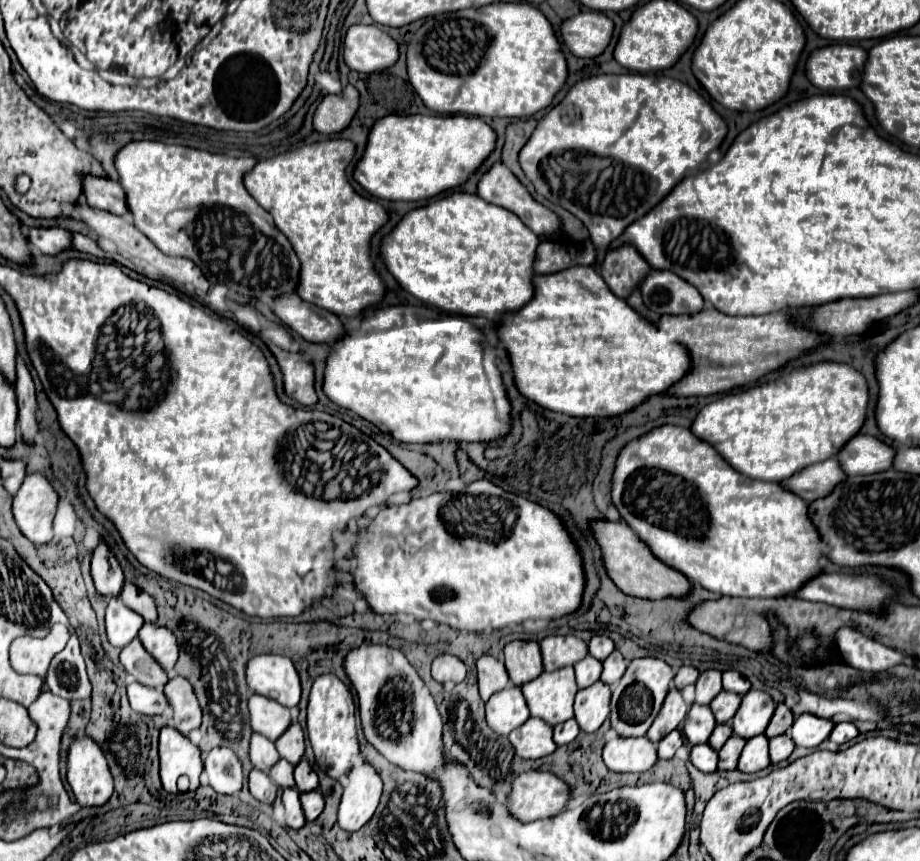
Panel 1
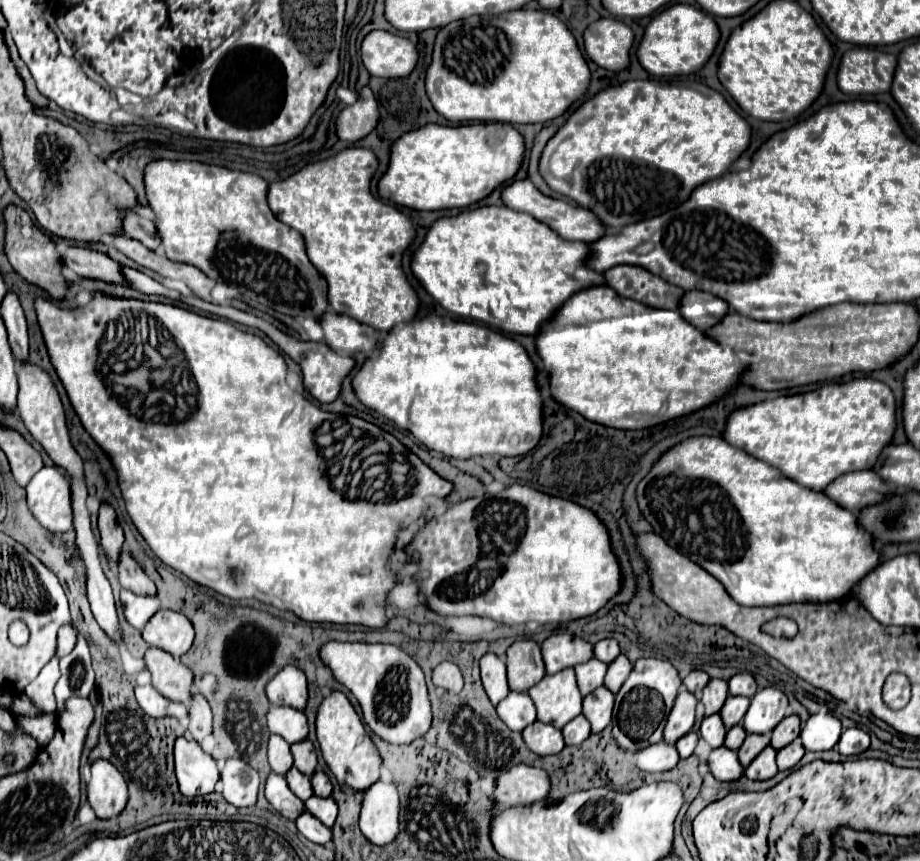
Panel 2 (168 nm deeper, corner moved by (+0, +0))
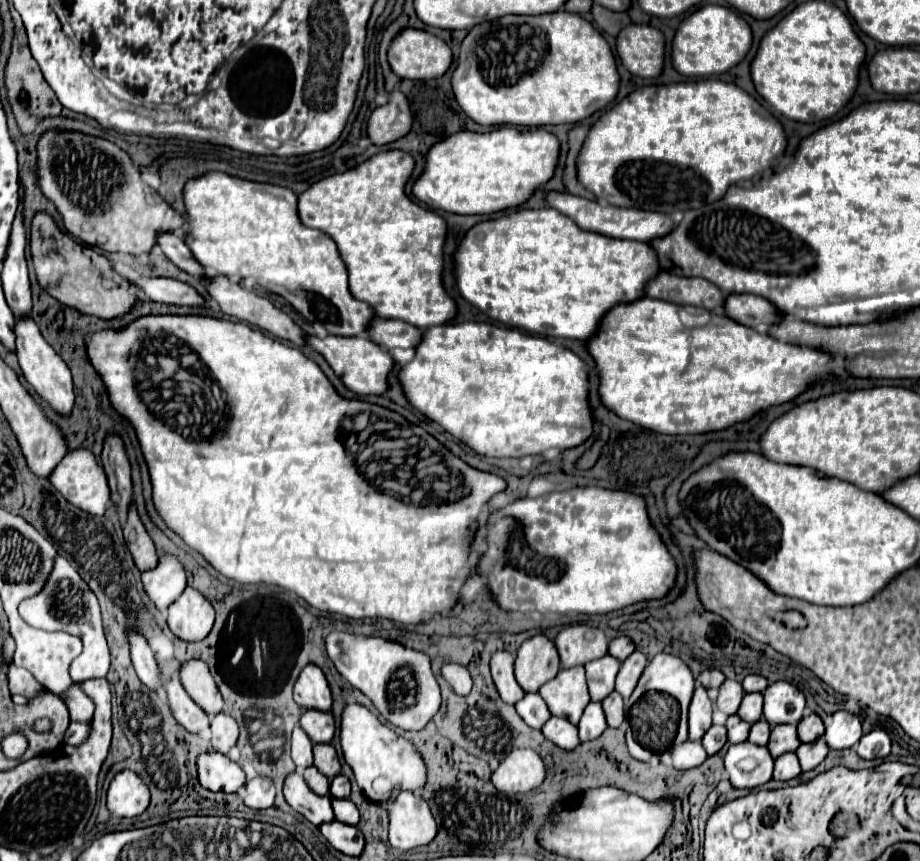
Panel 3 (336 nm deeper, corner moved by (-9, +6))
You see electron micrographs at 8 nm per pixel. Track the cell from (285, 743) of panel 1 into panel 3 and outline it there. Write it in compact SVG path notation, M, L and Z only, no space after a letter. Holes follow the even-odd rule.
M315 745L315 767L329 779L341 773L341 763L333 745Z

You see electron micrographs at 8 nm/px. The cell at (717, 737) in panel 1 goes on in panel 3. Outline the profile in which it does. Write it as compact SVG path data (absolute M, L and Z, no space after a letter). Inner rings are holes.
M761 719L759 723L753 723L751 733L749 733L749 741L755 745L767 745L771 735L771 725L765 723L765 719Z

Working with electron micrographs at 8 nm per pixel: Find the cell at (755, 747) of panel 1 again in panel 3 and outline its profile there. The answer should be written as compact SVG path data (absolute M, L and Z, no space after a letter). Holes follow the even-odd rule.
M787 753L787 755L781 755L779 759L775 759L775 775L773 779L777 781L789 781L789 779L795 779L799 777L803 771L801 771L801 765L799 765L799 759L795 753Z

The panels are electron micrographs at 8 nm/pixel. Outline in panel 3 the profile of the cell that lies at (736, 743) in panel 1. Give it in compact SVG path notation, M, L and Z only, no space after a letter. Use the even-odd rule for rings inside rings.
M775 725L771 731L771 743L767 745L771 755L779 757L789 751L797 751L801 745L799 735L797 735L797 725Z

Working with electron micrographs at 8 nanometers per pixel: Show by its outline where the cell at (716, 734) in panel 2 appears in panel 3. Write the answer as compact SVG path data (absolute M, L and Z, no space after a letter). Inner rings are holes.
M731 715L727 719L727 735L729 735L729 743L743 743L749 737L749 729L751 725L745 723L739 715Z

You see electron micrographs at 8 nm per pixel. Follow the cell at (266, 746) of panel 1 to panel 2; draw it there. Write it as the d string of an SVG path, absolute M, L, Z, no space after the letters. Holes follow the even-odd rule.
M270 735L268 739L268 763L270 763L270 769L274 773L280 773L284 775L286 769L292 767L294 759L292 759L292 753L290 753L290 743L286 743L282 737L278 735Z

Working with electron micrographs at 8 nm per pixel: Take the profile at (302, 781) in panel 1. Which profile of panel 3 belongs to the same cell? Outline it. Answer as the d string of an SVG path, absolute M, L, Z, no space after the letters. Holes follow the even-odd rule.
M337 775L331 781L331 797L335 799L347 799L351 795L351 783L345 775Z

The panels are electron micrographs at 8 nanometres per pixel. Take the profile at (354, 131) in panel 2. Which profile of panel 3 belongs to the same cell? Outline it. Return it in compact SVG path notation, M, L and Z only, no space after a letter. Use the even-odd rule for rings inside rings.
M395 91L389 97L389 103L375 109L369 119L369 139L375 145L387 145L395 139L401 139L411 131L413 113L409 109L409 99Z

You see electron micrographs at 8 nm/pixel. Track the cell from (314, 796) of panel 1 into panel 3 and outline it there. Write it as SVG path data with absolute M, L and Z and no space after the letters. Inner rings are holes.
M333 799L335 807L335 819L347 825L357 825L359 823L359 809L355 807L353 801L349 799Z

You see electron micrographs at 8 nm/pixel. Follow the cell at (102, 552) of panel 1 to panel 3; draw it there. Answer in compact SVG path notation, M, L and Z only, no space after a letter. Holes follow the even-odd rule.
M107 433L101 461L109 479L111 499L119 503L119 511L125 511L131 503L131 469L123 439L117 433Z

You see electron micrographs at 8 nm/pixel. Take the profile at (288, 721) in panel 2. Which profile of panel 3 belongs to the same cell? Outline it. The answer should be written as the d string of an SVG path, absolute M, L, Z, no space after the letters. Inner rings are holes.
M305 711L301 717L301 727L307 731L313 743L331 743L331 739L335 737L333 713Z

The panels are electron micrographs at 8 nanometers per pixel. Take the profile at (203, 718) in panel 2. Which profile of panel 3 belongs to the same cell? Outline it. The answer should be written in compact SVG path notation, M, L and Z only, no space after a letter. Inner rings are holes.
M227 713L215 715L211 719L211 731L213 731L213 745L219 753L227 753L239 739L239 727L233 717Z

